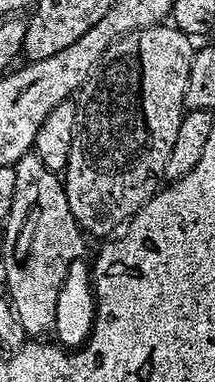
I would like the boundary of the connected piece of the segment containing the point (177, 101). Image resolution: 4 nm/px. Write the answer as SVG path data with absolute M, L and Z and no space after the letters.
M169 23L124 33L103 51L89 80L76 94L75 136L71 139L69 162L63 170L63 184L71 215L75 215L86 234L94 233L100 239L116 234L162 188L167 155L171 155L179 123L187 112L185 93L194 52L194 38Z

